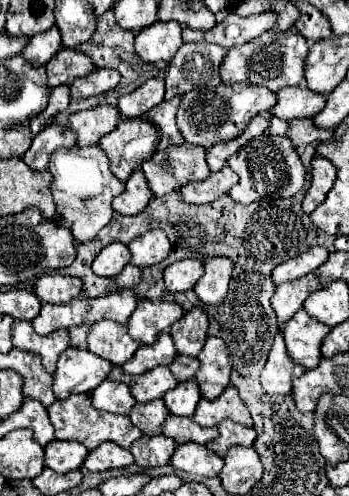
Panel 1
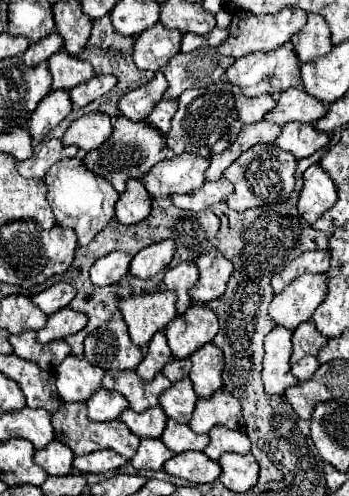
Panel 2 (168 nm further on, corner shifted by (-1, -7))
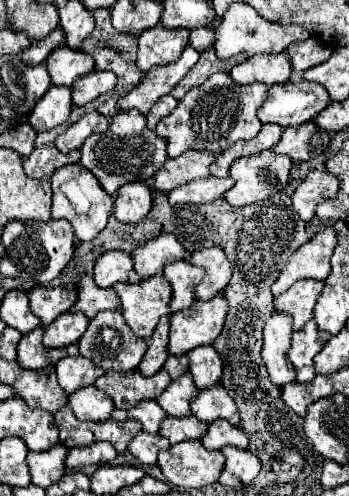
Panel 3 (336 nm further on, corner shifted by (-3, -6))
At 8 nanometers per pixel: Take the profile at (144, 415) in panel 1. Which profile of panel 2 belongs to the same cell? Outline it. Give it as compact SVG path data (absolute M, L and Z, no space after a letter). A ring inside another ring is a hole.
M150 407L142 413L136 413L132 409L126 409L120 417L118 417L122 423L128 425L128 429L138 435L138 437L150 437L150 439L156 439L162 435L164 427L166 427L166 421L168 421L168 415L162 411L162 407Z

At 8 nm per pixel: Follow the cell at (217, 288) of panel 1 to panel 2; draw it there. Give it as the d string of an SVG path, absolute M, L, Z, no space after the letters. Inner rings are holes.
M206 253L196 259L200 269L198 283L190 289L190 297L196 303L210 303L226 291L228 277L232 273L232 263L218 253Z

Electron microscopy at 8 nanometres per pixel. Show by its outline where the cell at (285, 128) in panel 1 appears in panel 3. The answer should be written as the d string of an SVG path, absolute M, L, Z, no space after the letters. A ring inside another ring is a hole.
M306 122L300 128L286 128L280 142L272 148L276 154L286 154L292 162L308 162L314 156L320 156L332 136L320 130L314 122Z

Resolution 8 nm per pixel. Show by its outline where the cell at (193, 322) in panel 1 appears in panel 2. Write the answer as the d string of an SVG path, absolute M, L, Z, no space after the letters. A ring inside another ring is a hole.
M190 305L186 309L184 315L178 315L168 327L166 327L166 339L168 339L168 345L172 349L172 355L176 359L186 359L190 357L194 351L198 351L204 343L212 341L212 337L218 333L218 319L216 315L206 309L204 305Z

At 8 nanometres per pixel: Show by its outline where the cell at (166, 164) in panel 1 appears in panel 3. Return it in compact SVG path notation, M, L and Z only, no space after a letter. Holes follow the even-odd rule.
M186 150L178 158L168 158L166 164L154 174L154 190L170 192L196 178L210 176L210 164L214 158L216 156L206 150Z

